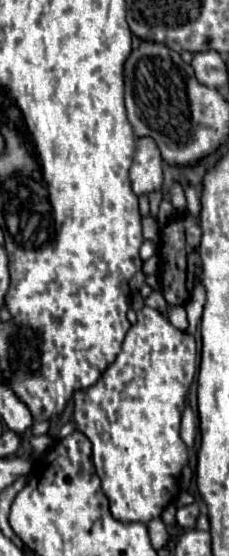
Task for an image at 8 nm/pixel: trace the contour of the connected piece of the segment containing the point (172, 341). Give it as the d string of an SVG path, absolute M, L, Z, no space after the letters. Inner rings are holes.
M143 307L137 311L137 323L129 327L115 361L103 371L95 385L79 389L73 395L73 421L77 423L77 429L91 441L93 463L109 499L111 515L117 521L149 523L151 519L161 517L163 509L179 493L179 477L187 465L187 447L179 435L179 429L183 411L187 407L187 391L197 369L195 359L195 337L173 327L161 311Z

